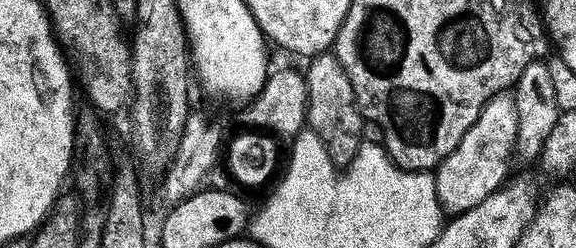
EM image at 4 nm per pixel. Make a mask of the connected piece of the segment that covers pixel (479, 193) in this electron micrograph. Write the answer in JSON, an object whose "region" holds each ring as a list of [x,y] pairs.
{"region":[[[513,96],[493,97],[484,107],[480,119],[464,135],[460,147],[438,166],[434,182],[442,212],[446,215],[457,215],[480,207],[484,199],[507,184],[510,173],[510,160],[515,160],[518,148],[518,108]]]}

